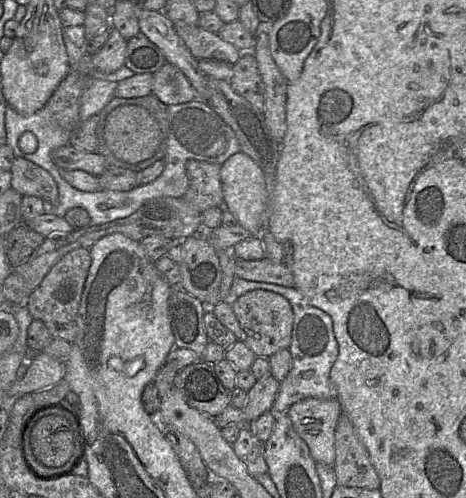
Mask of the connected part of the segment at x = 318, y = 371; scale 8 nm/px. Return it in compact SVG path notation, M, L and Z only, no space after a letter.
M236 276L233 279L225 302L232 305L239 296L256 289L268 290L283 296L291 304L294 316L291 342L288 347L292 356L292 367L286 378L280 382L272 411L276 415L286 413L291 405L309 397L337 399L336 388L330 380L330 371L338 356L338 343L335 337L331 316L322 309L311 305L306 296L296 288L248 281Z

